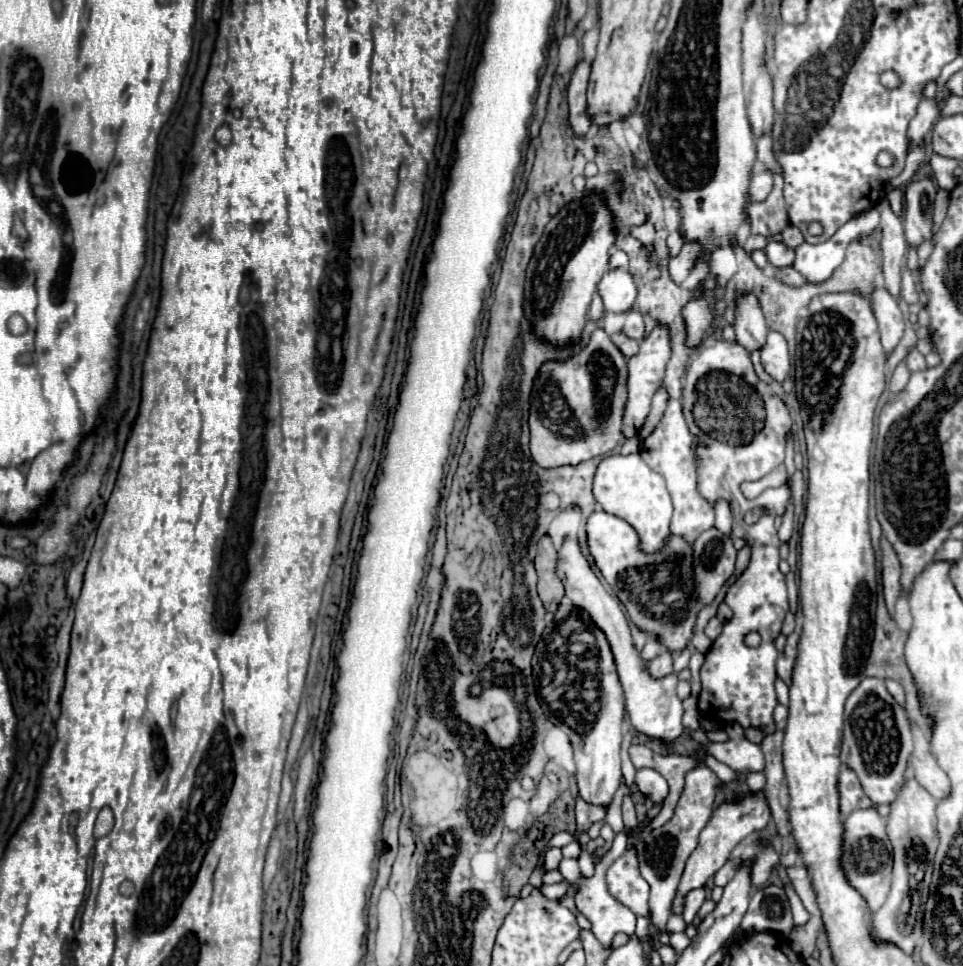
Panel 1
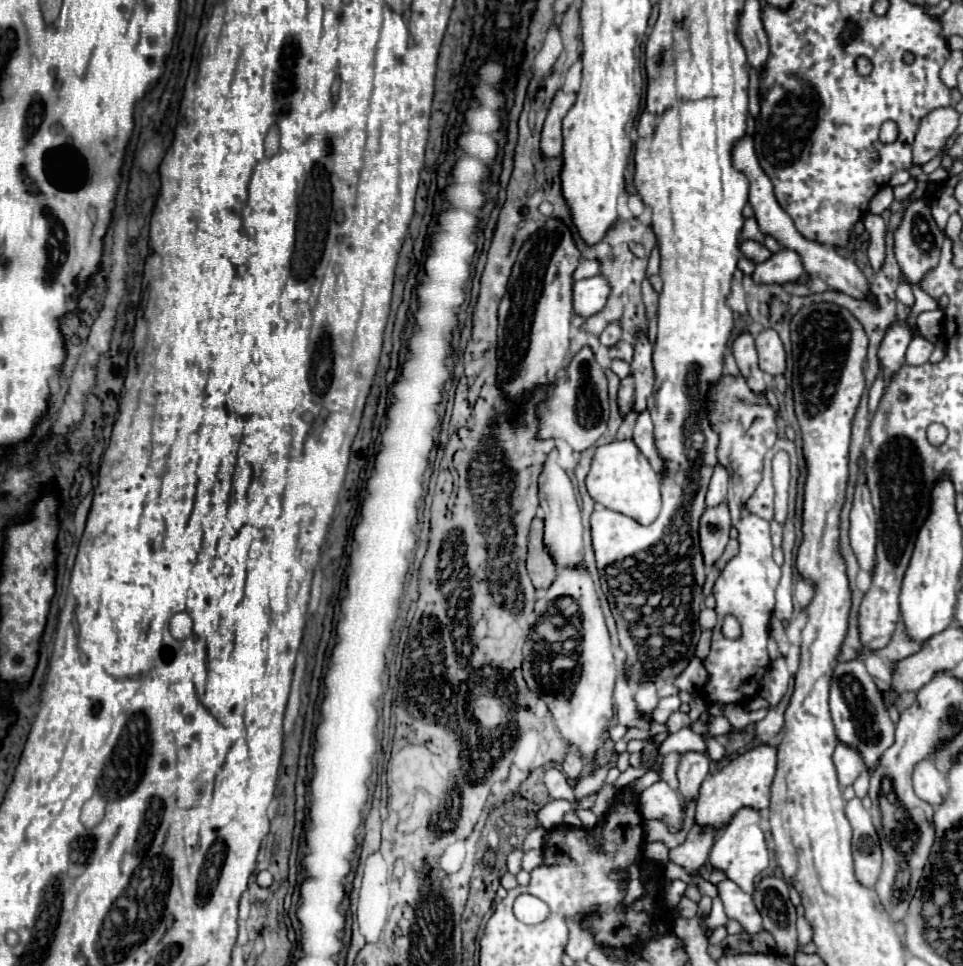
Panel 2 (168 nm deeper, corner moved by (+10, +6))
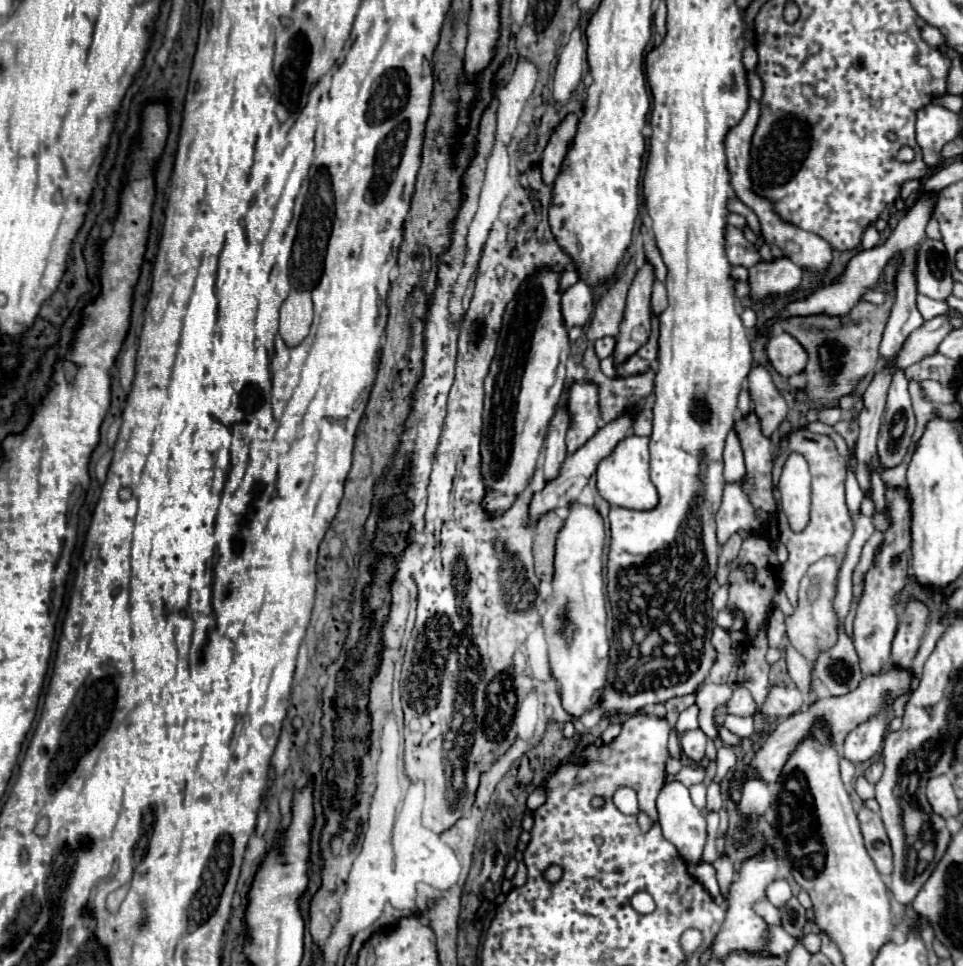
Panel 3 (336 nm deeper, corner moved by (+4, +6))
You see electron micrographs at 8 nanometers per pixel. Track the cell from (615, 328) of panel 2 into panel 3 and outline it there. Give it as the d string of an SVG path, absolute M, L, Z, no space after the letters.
M604 337L604 339L598 339L598 341L594 343L594 349L596 349L598 359L606 359L606 357L610 357L610 355L614 353L614 345L616 345L614 337Z

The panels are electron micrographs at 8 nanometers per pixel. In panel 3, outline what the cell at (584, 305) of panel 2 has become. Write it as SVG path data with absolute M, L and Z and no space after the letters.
M578 281L572 285L560 299L564 325L570 327L582 327L588 323L592 313L592 291L584 281Z

